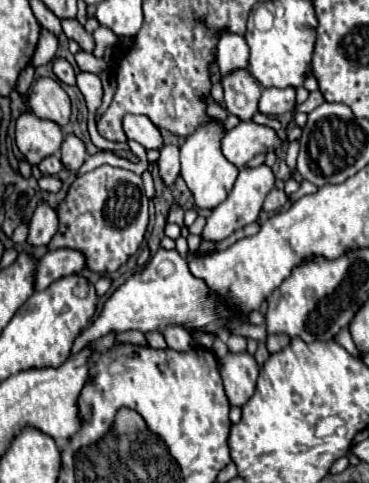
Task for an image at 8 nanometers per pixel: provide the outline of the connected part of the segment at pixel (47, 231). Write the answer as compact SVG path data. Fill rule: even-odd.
M39 204L29 220L29 236L27 242L31 246L45 246L57 232L57 212L47 204Z

